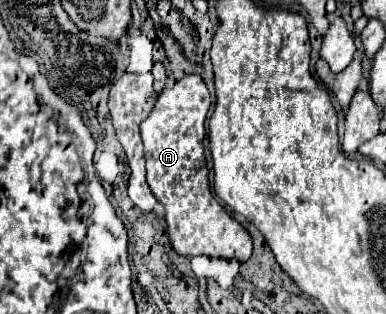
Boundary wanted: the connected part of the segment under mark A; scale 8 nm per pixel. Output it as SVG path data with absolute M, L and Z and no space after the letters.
M185 75L173 87L165 87L159 99L141 123L141 139L145 145L147 183L165 207L167 235L171 247L185 257L209 255L223 259L247 261L251 257L251 235L247 229L225 211L211 195L209 171L203 153L205 117L211 105L205 81L199 75Z

